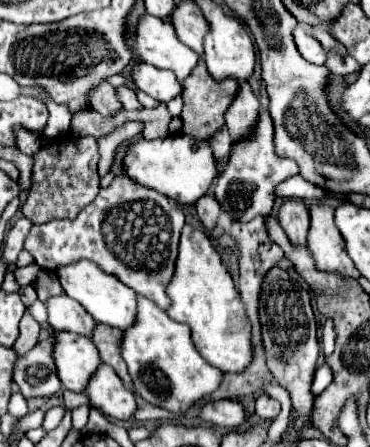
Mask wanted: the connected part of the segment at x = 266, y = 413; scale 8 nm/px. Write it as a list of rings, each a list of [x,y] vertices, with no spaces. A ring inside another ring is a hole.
[[[261,394],[261,396],[257,398],[257,402],[255,402],[255,414],[257,414],[259,418],[271,420],[271,418],[275,418],[279,412],[281,412],[281,404],[279,404],[275,398],[271,398],[271,396],[267,396],[267,394]]]

